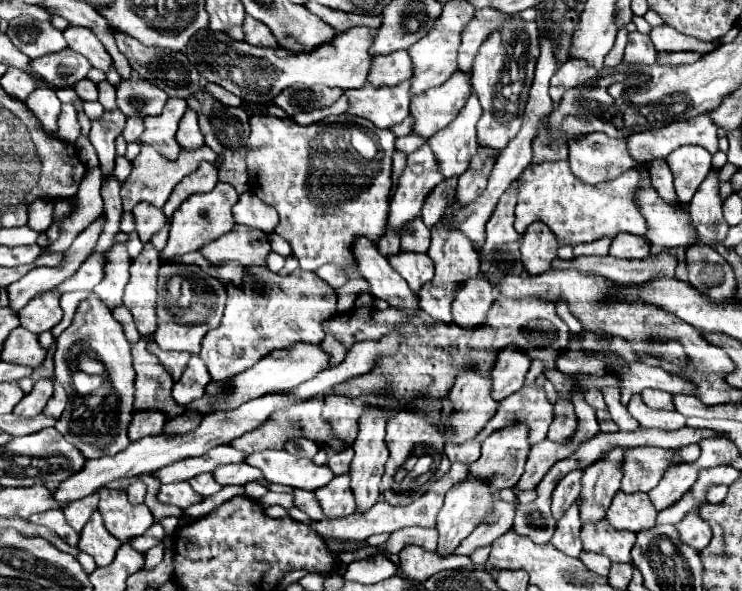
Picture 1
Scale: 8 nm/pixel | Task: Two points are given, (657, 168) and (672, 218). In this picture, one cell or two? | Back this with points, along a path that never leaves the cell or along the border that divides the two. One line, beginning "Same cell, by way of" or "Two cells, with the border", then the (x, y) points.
Two cells, with the border (645, 166), (649, 170), (650, 182), (661, 196), (661, 199), (669, 203), (669, 205), (676, 207), (681, 205)

